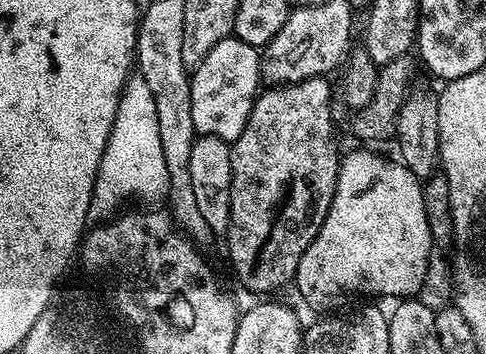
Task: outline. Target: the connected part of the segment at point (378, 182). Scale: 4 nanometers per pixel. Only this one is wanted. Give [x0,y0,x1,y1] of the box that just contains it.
[296,147,432,301]

